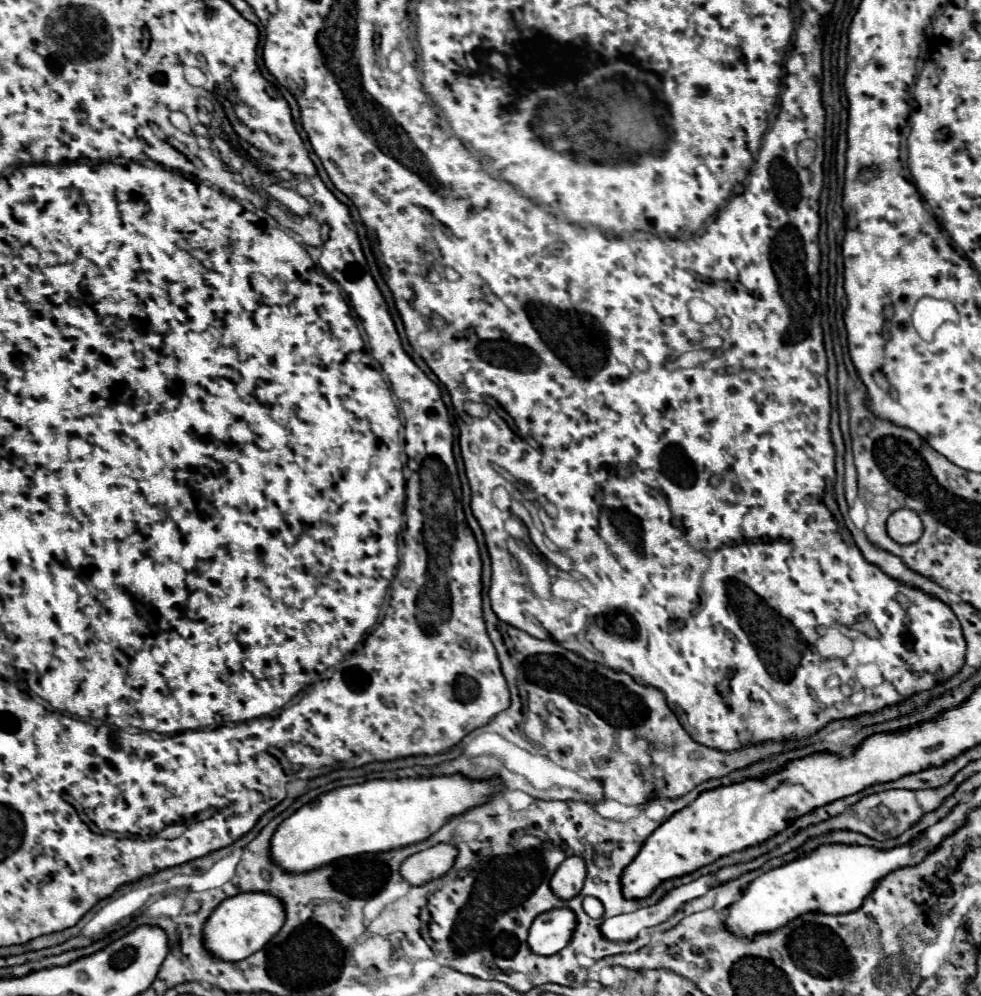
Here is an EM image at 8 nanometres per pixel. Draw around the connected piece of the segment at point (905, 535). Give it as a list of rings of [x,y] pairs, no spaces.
[[[912,509],[894,511],[888,517],[888,535],[898,543],[916,543],[922,535],[922,519]]]

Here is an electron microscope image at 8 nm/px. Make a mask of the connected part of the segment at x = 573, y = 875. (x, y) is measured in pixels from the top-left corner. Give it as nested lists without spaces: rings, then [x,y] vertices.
[[[568,857],[558,871],[554,873],[554,877],[550,879],[550,887],[552,891],[562,897],[562,899],[572,899],[580,893],[582,885],[586,879],[586,863],[584,857]]]

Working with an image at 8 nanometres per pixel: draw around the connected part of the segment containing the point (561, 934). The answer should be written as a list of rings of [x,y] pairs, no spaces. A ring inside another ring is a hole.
[[[566,907],[544,911],[534,919],[530,927],[528,945],[538,955],[554,955],[570,943],[574,929],[576,929],[574,911],[568,911]]]

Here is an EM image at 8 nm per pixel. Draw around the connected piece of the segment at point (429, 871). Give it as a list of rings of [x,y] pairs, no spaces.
[[[438,843],[426,851],[420,851],[420,853],[414,853],[412,857],[408,857],[402,863],[400,873],[410,885],[424,885],[424,883],[444,875],[456,861],[456,855],[458,855],[456,845]]]

